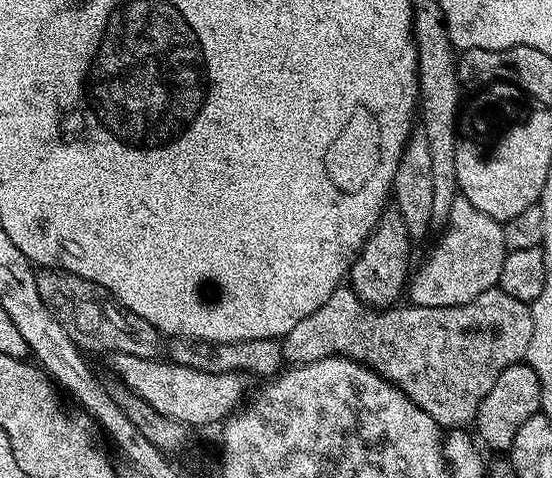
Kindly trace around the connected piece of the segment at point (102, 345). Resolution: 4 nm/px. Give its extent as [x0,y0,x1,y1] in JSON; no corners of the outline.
[36,268,162,359]

